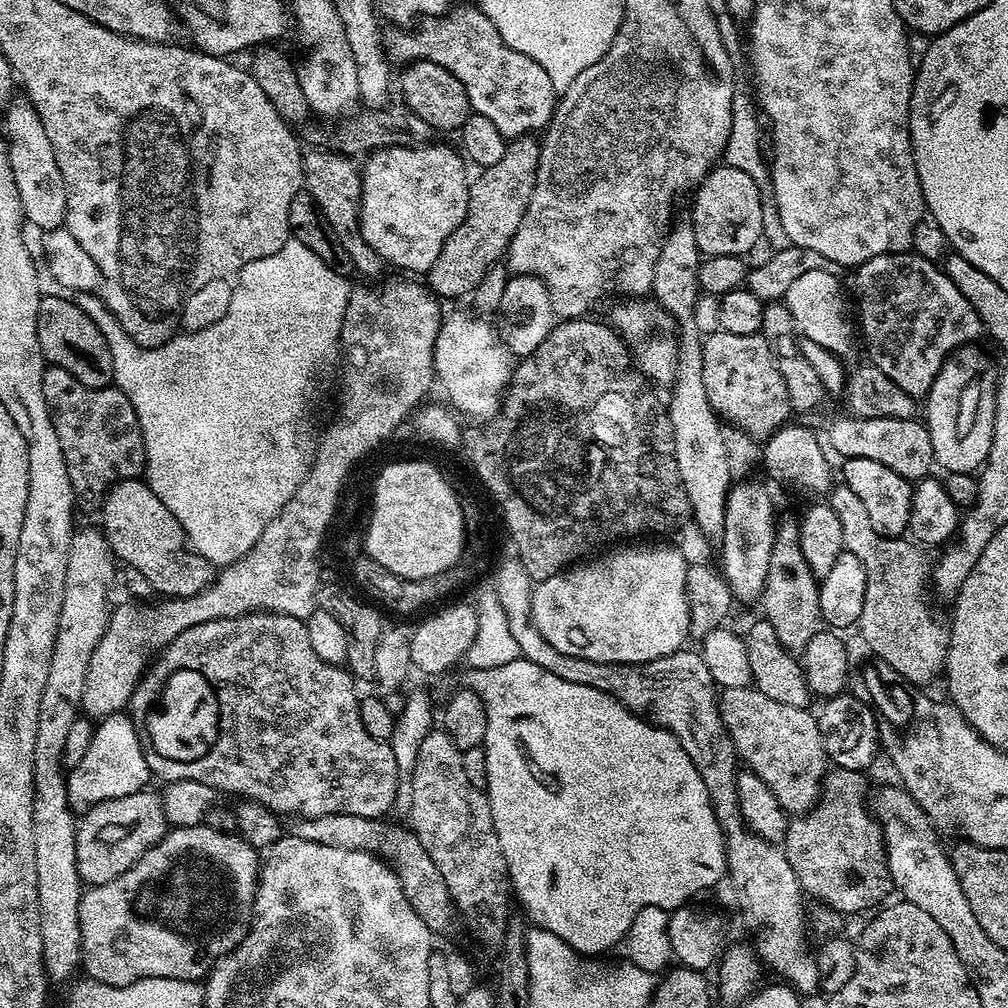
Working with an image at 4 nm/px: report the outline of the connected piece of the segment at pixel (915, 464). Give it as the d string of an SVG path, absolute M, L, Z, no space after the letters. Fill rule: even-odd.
M841 415L841 420L832 424L832 448L840 458L874 458L882 466L890 466L894 474L906 478L909 482L919 482L934 468L930 434L919 419L895 420L894 418L870 418L857 420L855 416Z

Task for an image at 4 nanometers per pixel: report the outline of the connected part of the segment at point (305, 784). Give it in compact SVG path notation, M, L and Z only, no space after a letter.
M247 612L241 616L234 618L218 618L214 622L202 622L202 626L194 626L190 630L186 630L182 634L178 634L174 638L174 642L170 642L167 648L163 649L155 657L156 665L149 667L144 675L140 677L140 684L134 690L132 695L132 703L130 705L130 715L140 734L140 744L144 747L146 754L146 762L148 763L148 771L153 777L161 776L161 781L171 782L173 780L189 780L190 782L202 782L206 786L215 788L217 793L233 792L236 798L246 800L257 800L258 803L264 804L271 812L276 813L281 818L322 818L322 814L354 814L362 818L384 818L393 811L396 803L396 791L401 782L401 774L398 770L398 762L394 762L394 750L391 743L387 740L379 740L378 738L370 738L370 734L366 734L366 728L362 726L362 716L360 714L360 696L352 683L354 677L351 672L345 670L341 665L331 664L322 658L318 658L318 654L314 650L314 646L310 646L310 634L308 633L308 625L298 618L290 618L290 614L278 614L277 612Z

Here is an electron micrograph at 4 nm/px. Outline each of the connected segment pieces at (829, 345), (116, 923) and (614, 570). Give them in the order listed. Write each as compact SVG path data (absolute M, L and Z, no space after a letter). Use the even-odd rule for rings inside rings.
M809 270L791 283L783 296L783 303L788 305L790 314L796 323L797 333L810 342L818 342L826 350L848 362L852 351L858 346L858 332L854 320L848 317L850 300L844 297L844 288L840 285L841 277L826 270Z
M207 823L195 824L194 826L186 826L185 828L172 828L171 830L165 832L164 836L161 840L158 841L150 850L146 852L134 864L134 866L130 866L130 870L126 870L126 874L122 874L118 878L114 878L114 882L110 882L109 884L97 884L95 886L89 887L87 891L81 895L80 905L78 906L78 922L80 923L80 958L82 961L82 968L85 972L87 979L97 980L98 982L102 982L106 986L130 986L134 982L138 982L142 978L178 978L182 982L200 982L207 977L208 973L212 971L216 966L217 960L222 956L228 955L230 951L230 943L228 944L228 939L232 936L232 927L235 926L236 923L240 920L240 904L248 904L251 905L256 898L256 885L260 878L260 866L262 863L262 856L259 851L255 848L251 848L249 844L243 840L238 835L235 835L230 832L219 832L217 828L209 826Z
M644 542L641 544L644 544L641 548L620 546L615 550L605 551L603 554L600 554L605 554L605 556L597 555L595 558L592 558L597 558L597 560L589 559L587 562L577 563L571 568L564 569L564 571L558 573L554 578L546 578L539 581L532 590L531 623L537 628L542 638L562 654L570 655L574 658L590 659L591 662L600 663L641 664L642 662L654 662L654 658L666 658L670 654L681 651L685 647L684 640L687 641L689 639L688 626L690 612L688 610L688 599L686 598L686 582L690 575L690 566L682 558L679 547L672 545L671 548L668 545L671 543Z

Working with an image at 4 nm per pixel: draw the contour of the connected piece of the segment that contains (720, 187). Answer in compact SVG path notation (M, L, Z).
M727 166L713 168L707 178L700 183L699 188L695 189L695 196L696 201L692 204L690 217L694 228L694 237L697 238L697 246L705 257L721 256L722 254L744 256L750 250L750 246L764 235L760 191L758 186L754 186L754 178L750 178L750 174L746 174L742 169Z

